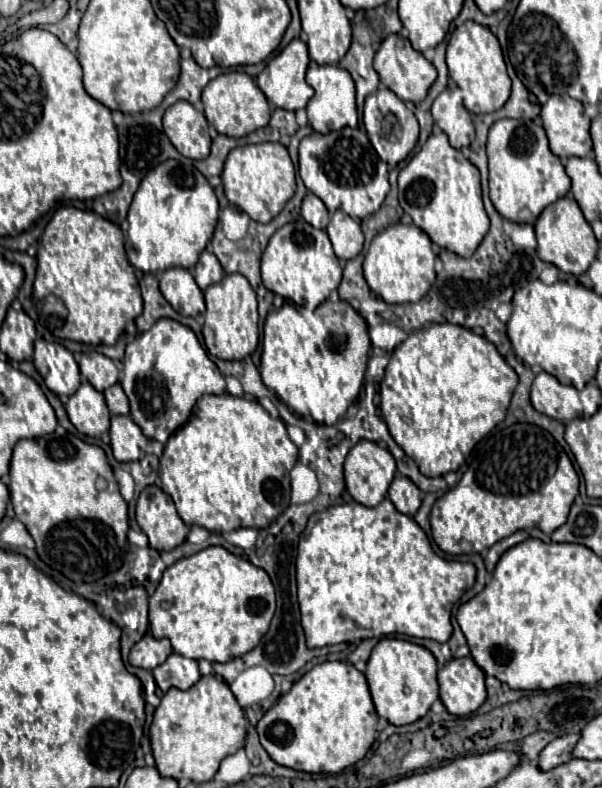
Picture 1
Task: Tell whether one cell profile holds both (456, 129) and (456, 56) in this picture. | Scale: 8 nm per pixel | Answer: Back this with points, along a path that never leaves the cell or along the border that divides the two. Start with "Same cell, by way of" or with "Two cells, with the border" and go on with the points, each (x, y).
Two cells, with the border (453, 81), (461, 88), (464, 106), (472, 114)

